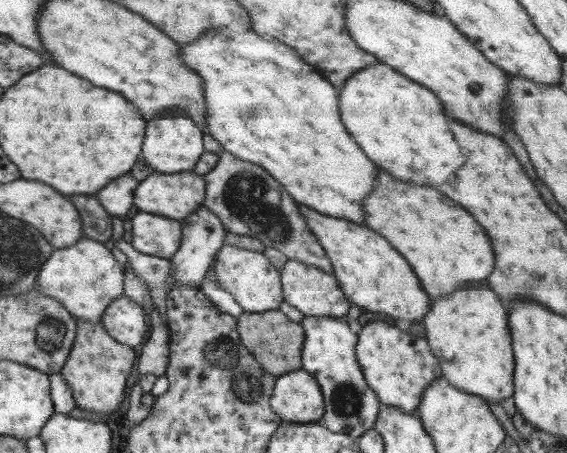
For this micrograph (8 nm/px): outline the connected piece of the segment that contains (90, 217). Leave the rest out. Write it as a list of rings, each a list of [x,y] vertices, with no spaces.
[[[73,194],[71,202],[79,206],[79,214],[83,214],[83,237],[100,243],[105,243],[111,239],[112,234],[112,215],[107,214],[99,200],[93,196],[81,196]]]

